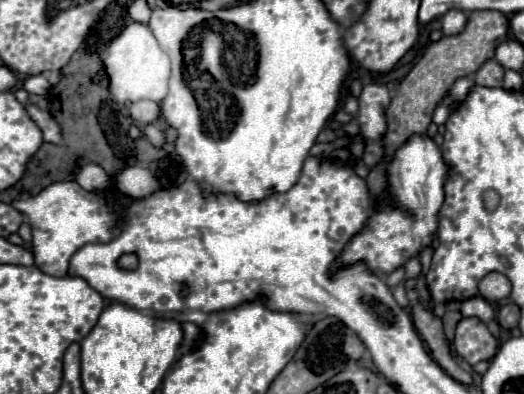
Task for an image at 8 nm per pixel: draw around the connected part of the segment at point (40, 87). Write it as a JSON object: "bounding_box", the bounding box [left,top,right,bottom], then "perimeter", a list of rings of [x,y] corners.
{"bounding_box":[24,75,50,95],"perimeter":[[[34,75],[34,77],[28,77],[24,81],[24,89],[30,93],[30,95],[48,95],[48,89],[50,89],[50,83],[44,75]]]}

